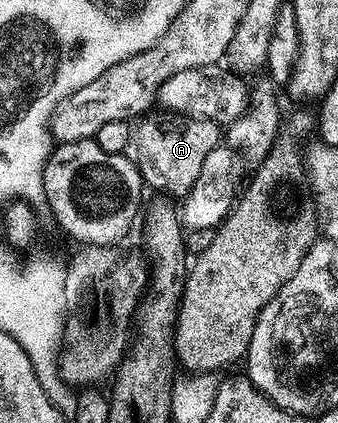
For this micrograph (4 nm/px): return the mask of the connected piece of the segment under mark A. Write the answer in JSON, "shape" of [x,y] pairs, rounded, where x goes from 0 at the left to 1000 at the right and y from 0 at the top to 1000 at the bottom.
{"shape":[[[547,267],[462,270],[429,270],[399,293],[396,348],[414,355],[417,378],[411,376],[411,383],[423,388],[423,411],[447,430],[453,423],[467,440],[512,452],[512,456],[497,454],[512,463],[541,466],[574,437],[574,428],[586,423],[586,407],[598,400],[598,388],[609,381],[621,352],[654,345],[657,300],[654,293],[636,291],[630,281]]]}

